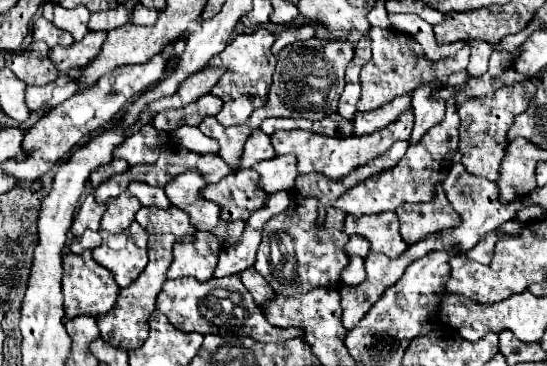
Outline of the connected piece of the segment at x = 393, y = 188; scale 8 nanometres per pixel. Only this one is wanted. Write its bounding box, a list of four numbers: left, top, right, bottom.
[332,95,460,217]

